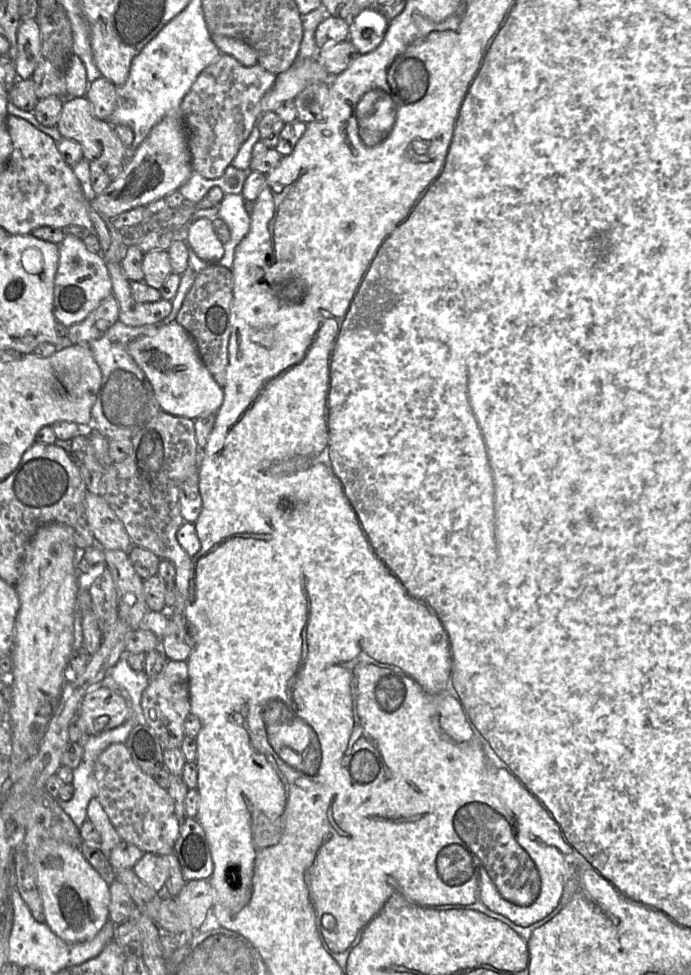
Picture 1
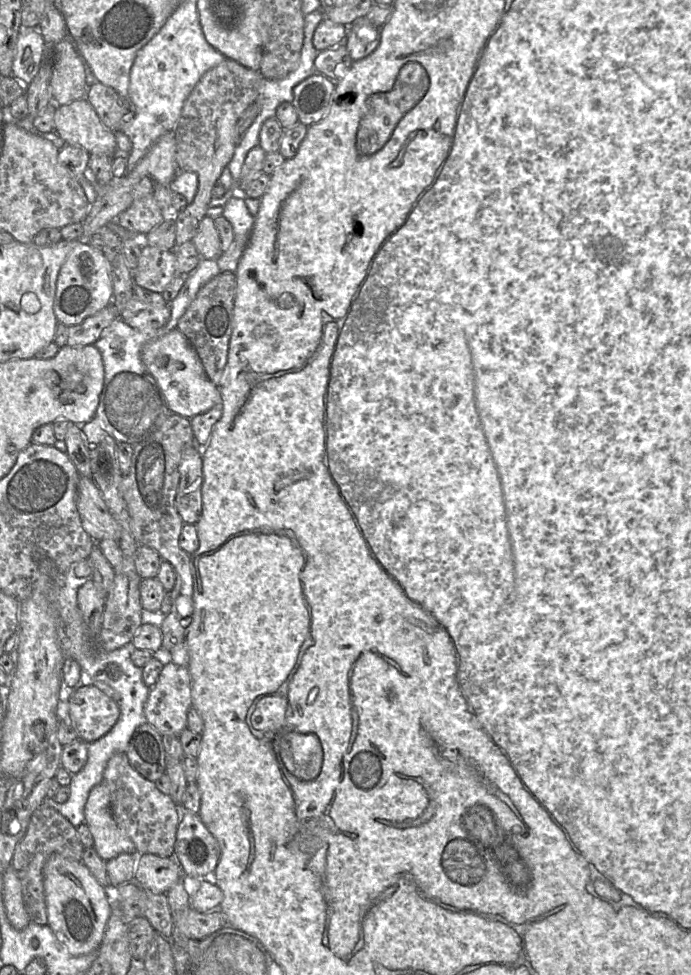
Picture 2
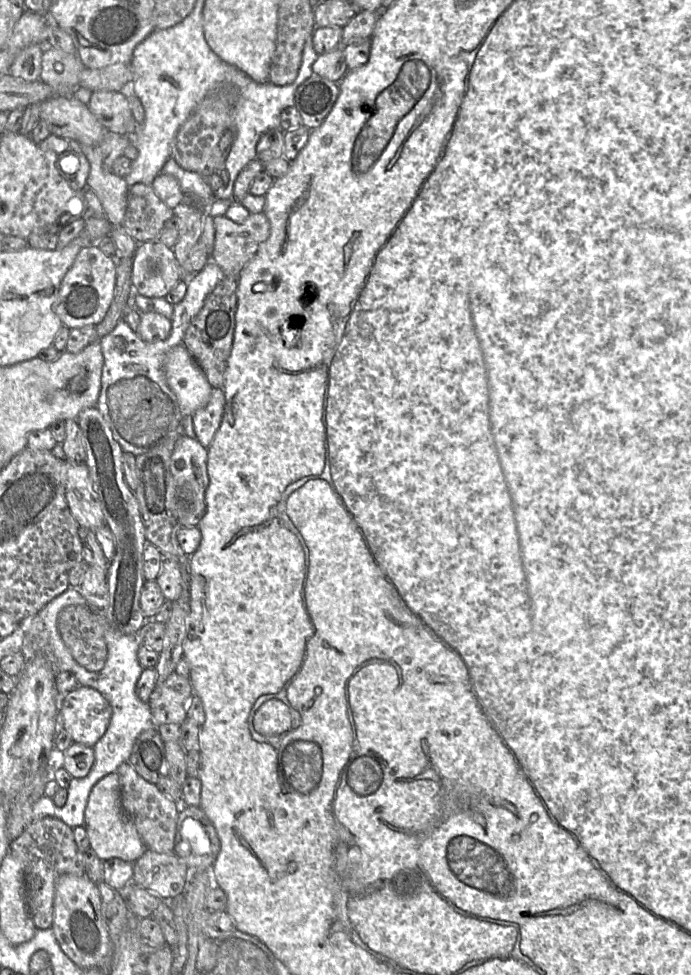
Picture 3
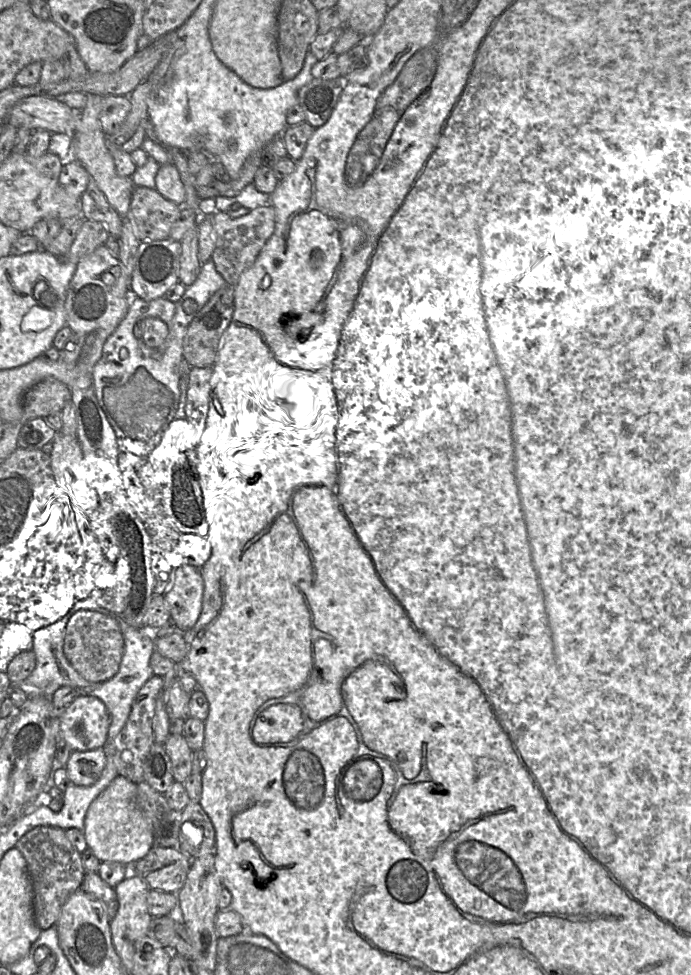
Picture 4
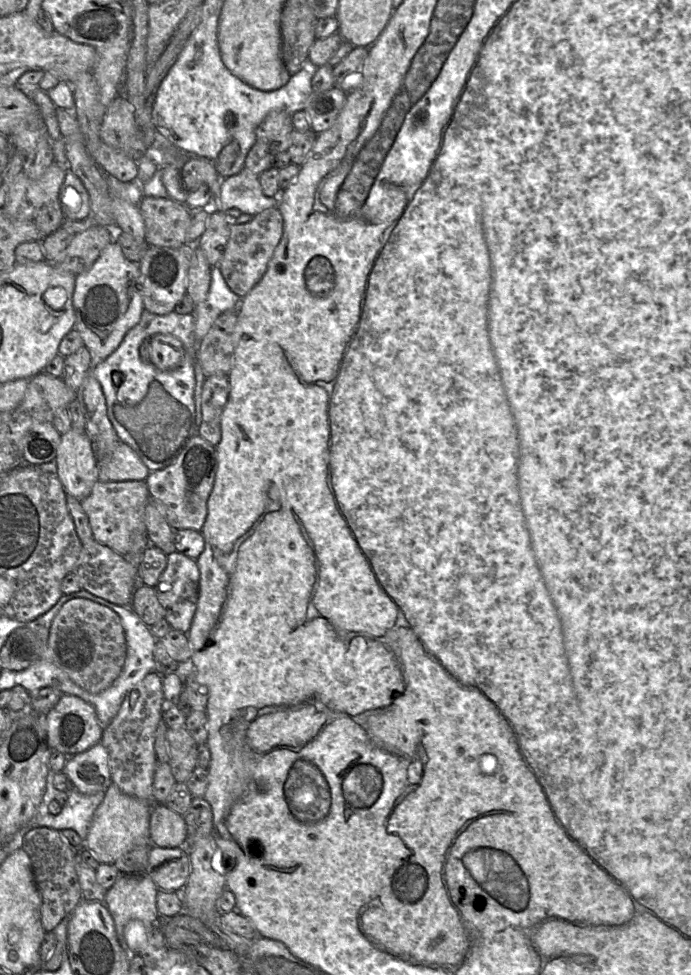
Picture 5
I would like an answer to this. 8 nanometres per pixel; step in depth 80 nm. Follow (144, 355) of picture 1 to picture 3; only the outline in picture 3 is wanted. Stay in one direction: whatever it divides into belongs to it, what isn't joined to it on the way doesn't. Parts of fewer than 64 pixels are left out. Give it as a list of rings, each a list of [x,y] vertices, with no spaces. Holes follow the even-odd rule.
[[[184,344],[173,347],[166,354],[163,369],[183,417],[207,405],[213,387]]]

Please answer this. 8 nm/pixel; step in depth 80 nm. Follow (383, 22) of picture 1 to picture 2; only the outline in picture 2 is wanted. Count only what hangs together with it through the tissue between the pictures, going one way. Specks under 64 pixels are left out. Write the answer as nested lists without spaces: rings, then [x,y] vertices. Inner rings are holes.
[[[365,17],[348,26],[344,44],[353,62],[370,55],[378,46],[381,28],[371,25]]]

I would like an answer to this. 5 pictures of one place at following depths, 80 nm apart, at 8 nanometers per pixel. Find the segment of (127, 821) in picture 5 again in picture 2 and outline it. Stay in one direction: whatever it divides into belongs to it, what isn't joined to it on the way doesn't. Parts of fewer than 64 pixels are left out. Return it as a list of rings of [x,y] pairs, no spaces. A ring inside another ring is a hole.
[[[103,781],[89,793],[85,823],[94,839],[93,848],[104,861],[122,853],[138,854],[133,841],[118,827],[112,816],[110,790]]]

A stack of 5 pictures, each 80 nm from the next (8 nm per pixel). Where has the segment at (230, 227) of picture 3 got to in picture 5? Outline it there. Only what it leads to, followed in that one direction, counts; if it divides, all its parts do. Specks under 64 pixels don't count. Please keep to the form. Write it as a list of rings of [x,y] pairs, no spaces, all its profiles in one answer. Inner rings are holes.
[[[272,207],[253,216],[248,223],[231,223],[229,230],[229,239],[218,267],[231,291],[243,298],[265,274],[282,236],[283,218],[278,207]]]

